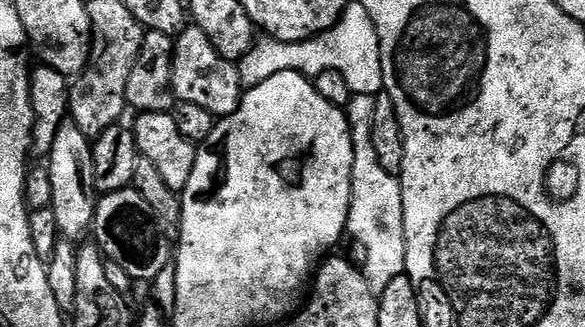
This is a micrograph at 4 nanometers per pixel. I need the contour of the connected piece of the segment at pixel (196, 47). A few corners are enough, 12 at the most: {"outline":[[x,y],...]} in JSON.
{"outline":[[185,26],[174,42],[172,91],[212,115],[240,104],[240,69]]}

